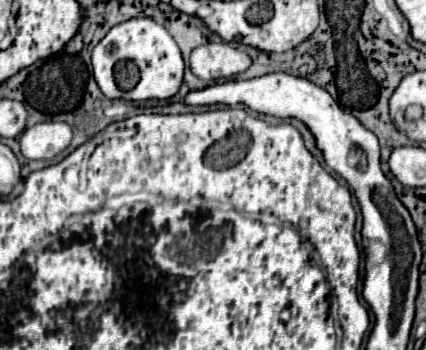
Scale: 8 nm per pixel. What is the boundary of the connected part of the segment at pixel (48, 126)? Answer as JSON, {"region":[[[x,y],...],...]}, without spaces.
{"region":[[[38,123],[20,135],[22,155],[26,159],[52,159],[72,141],[68,123]]]}

